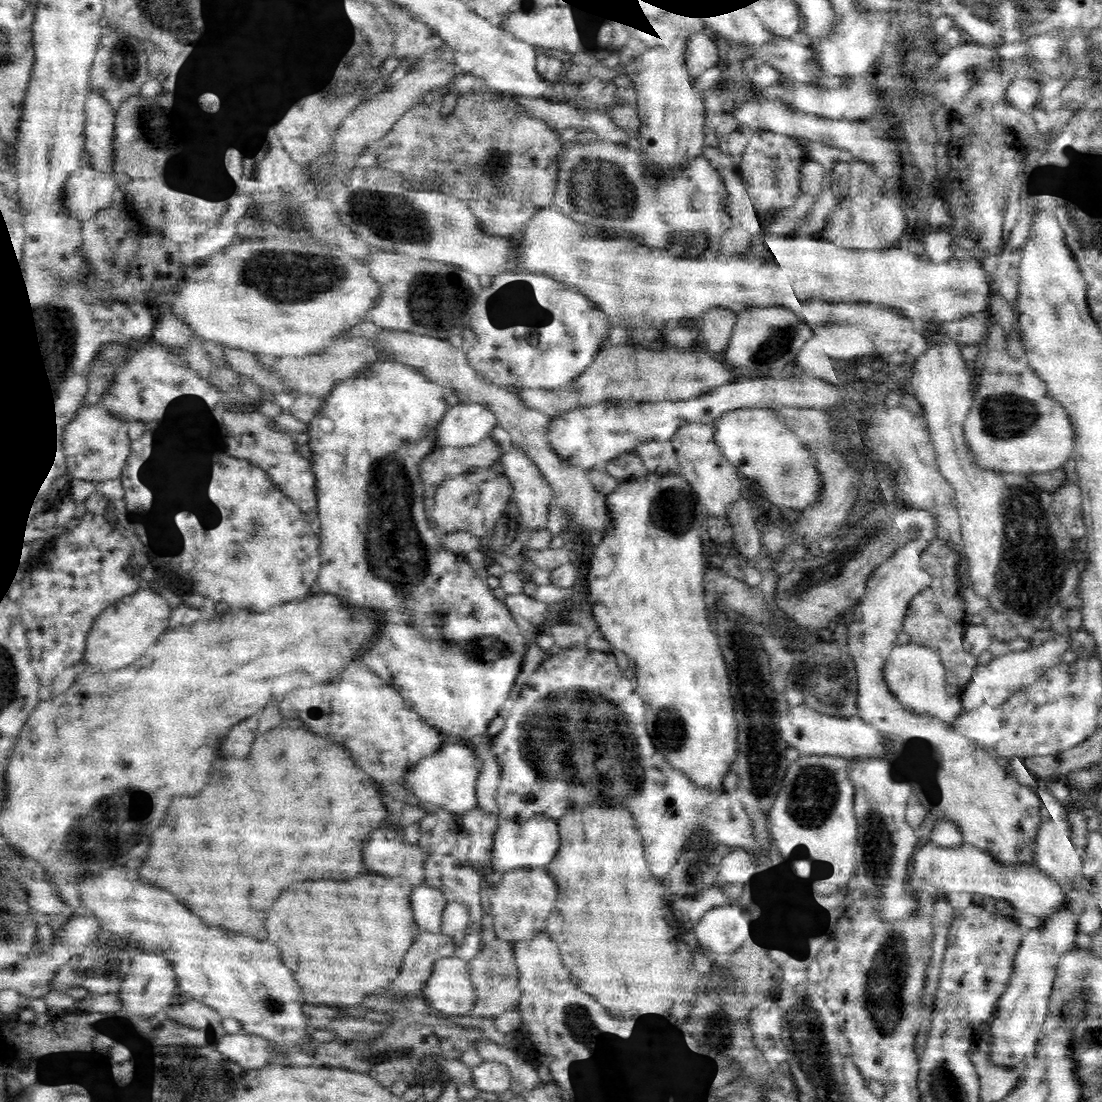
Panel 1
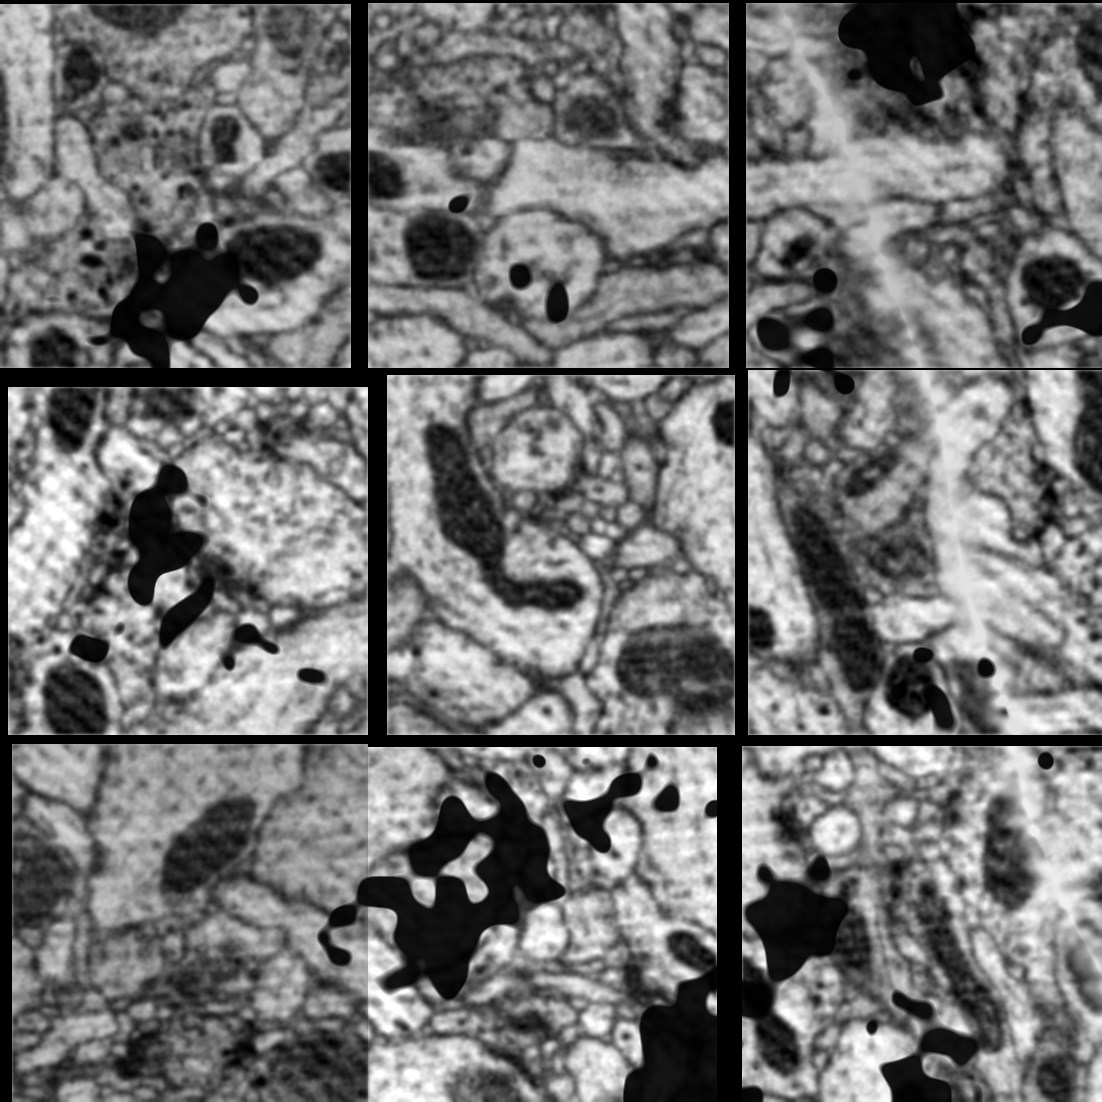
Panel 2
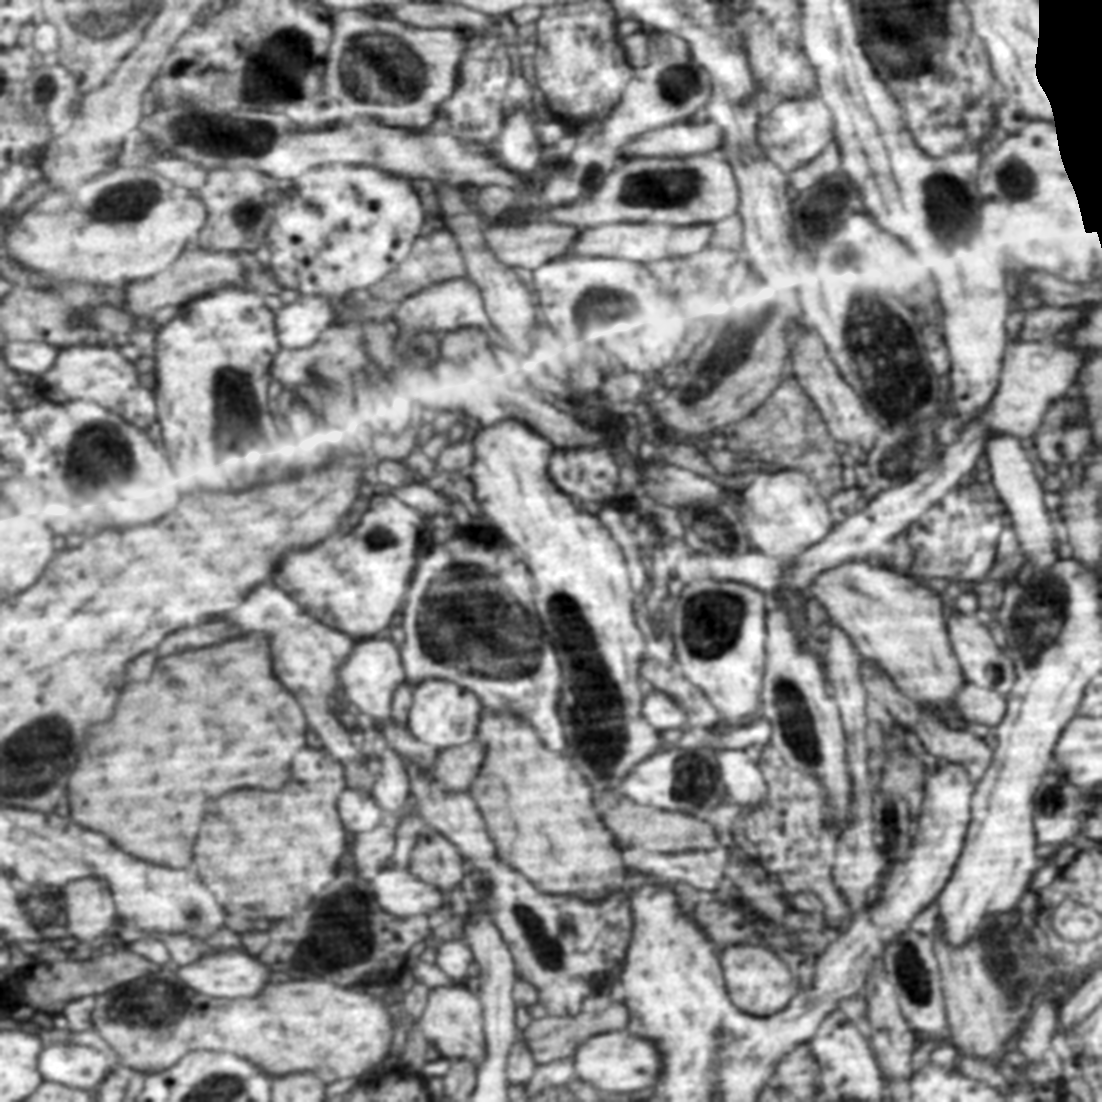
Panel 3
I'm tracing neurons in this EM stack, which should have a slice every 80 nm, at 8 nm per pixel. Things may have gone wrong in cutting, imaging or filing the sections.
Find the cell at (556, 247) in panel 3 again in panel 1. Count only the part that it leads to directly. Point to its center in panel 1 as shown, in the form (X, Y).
(658, 373)

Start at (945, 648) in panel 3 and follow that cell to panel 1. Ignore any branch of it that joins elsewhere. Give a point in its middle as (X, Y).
(995, 813)

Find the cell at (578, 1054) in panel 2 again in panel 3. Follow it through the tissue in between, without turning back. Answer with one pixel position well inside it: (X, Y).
(455, 1019)

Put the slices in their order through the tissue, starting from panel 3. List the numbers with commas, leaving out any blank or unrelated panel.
3, 1, 2

